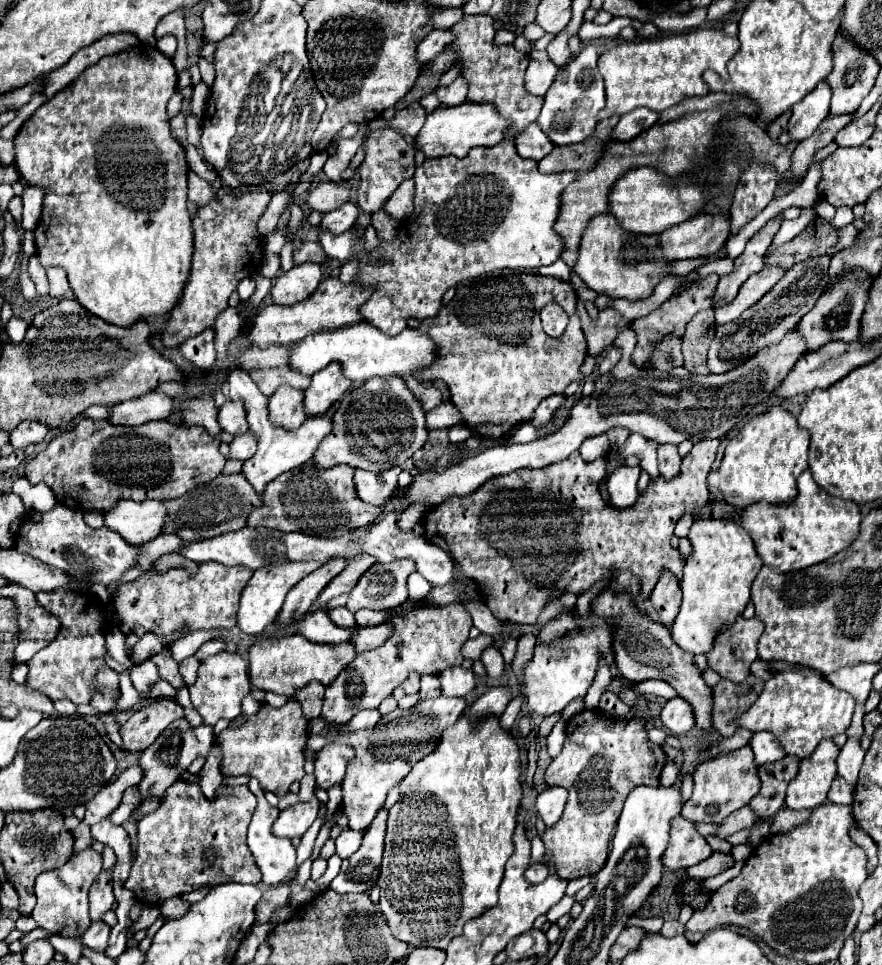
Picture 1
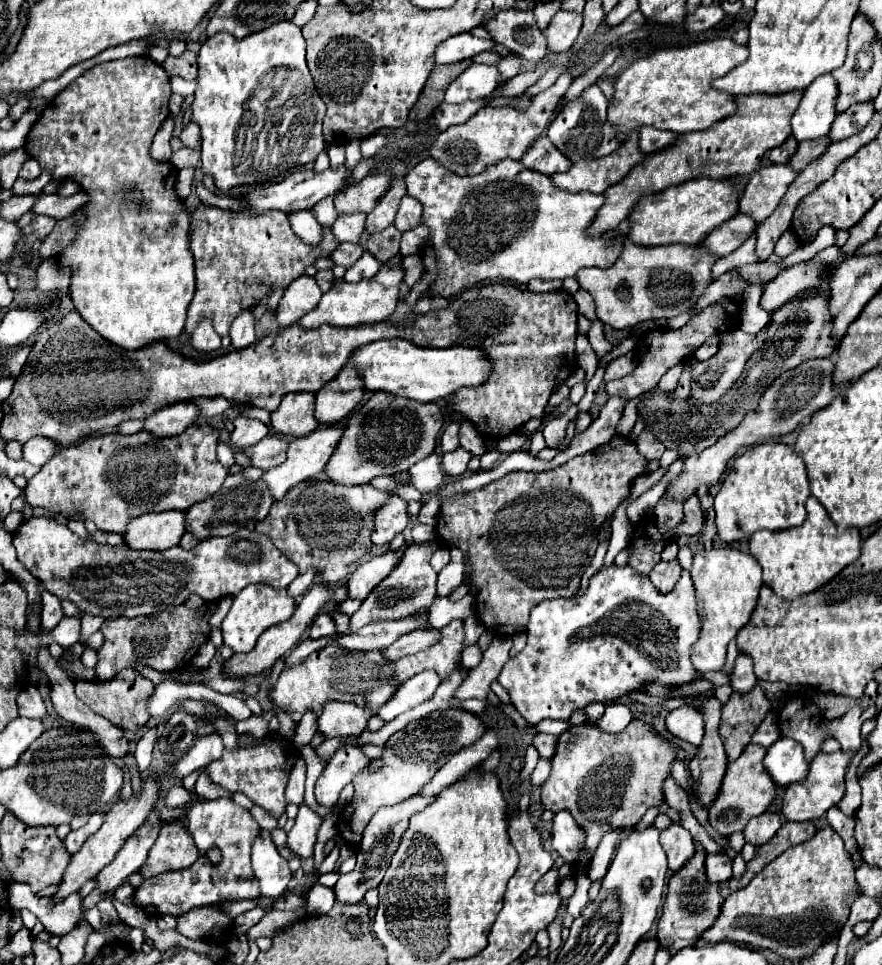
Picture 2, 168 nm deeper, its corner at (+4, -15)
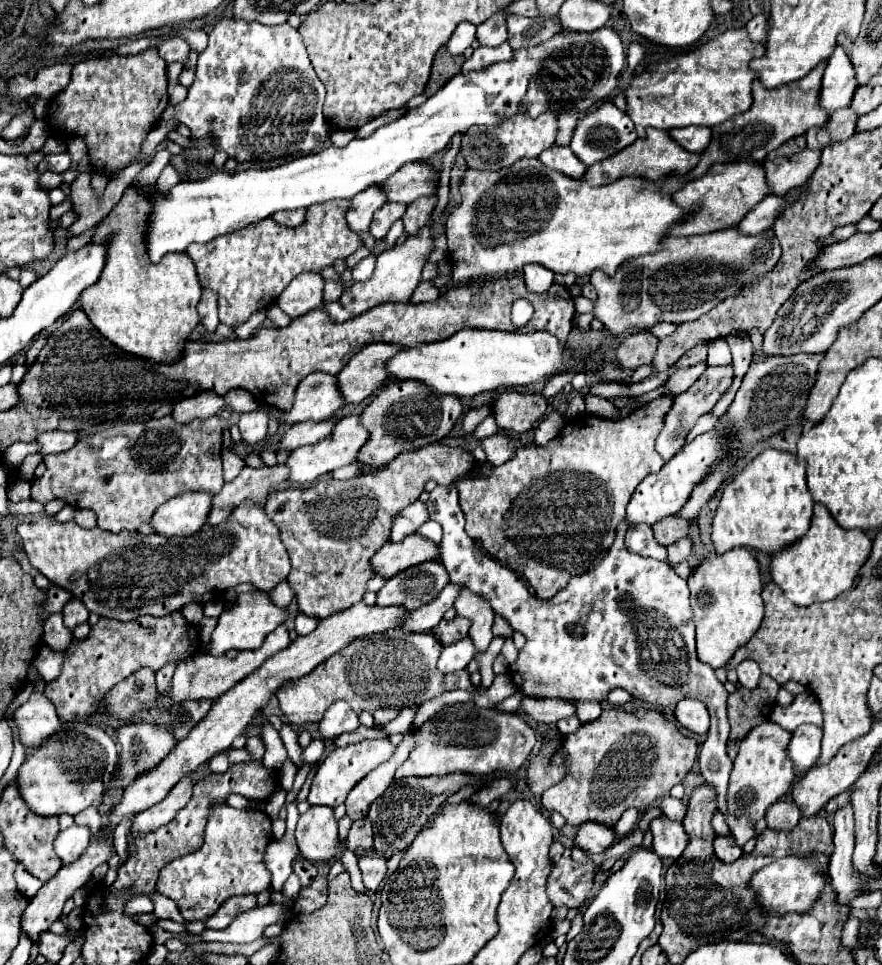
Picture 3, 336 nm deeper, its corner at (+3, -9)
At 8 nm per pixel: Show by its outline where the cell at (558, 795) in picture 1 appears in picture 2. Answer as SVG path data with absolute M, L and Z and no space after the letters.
M570 811L554 813L550 843L552 843L552 849L566 863L574 863L576 861L576 851L580 851L582 841L584 841L584 831L576 825L576 821L570 815Z

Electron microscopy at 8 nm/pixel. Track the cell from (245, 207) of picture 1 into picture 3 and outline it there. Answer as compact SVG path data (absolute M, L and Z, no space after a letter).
M327 201L321 205L309 207L307 215L305 215L305 225L295 227L295 229L283 227L267 217L265 221L257 221L245 229L239 229L237 233L217 237L213 241L209 241L209 245L189 245L189 249L185 253L195 263L201 287L209 287L209 289L217 291L217 295L219 295L221 323L231 325L231 327L245 323L253 313L271 307L277 301L277 297L281 295L281 291L289 285L289 281L293 277L297 277L299 273L305 273L305 271L321 273L325 267L333 265L333 261L347 259L351 253L355 253L363 245L363 241L361 241L361 235L357 235L349 229L347 219L345 219L347 209L349 209L349 201Z

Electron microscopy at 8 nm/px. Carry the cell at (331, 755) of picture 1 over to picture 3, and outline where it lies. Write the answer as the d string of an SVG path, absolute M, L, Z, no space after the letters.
M365 739L361 743L343 747L343 749L335 749L329 757L325 757L325 761L319 765L319 771L313 779L311 785L311 793L307 797L307 801L311 805L329 805L329 807L337 807L341 803L345 803L347 793L369 773L373 771L377 765L385 763L391 755L395 753L395 745L389 739Z

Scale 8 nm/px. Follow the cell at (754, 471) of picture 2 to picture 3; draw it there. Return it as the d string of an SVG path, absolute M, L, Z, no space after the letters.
M767 449L747 463L723 489L723 497L713 519L711 541L719 555L735 547L751 547L773 557L809 531L811 513L813 499L807 489L805 467L791 453Z

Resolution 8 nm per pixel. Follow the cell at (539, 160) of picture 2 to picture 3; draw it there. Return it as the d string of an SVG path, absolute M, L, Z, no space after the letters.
M553 145L551 149L545 149L539 155L539 159L541 159L541 163L545 163L545 167L557 169L571 179L581 179L587 171L587 165L583 161L579 161L569 147L555 147Z

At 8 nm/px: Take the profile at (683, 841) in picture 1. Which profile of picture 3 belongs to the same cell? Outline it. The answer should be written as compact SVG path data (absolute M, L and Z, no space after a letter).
M657 817L651 821L649 831L653 833L653 851L659 857L681 857L687 847L687 833L679 821L669 821L667 817Z

